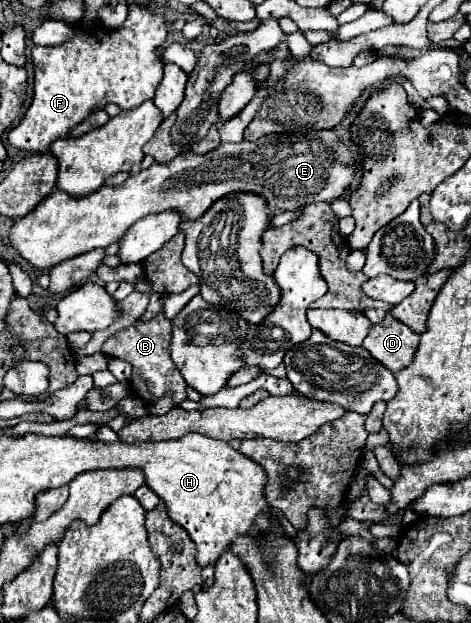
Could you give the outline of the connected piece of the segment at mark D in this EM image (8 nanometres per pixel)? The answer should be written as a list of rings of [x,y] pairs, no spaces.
[[[390,313],[380,325],[372,325],[362,347],[392,373],[408,367],[418,349],[420,335]]]

